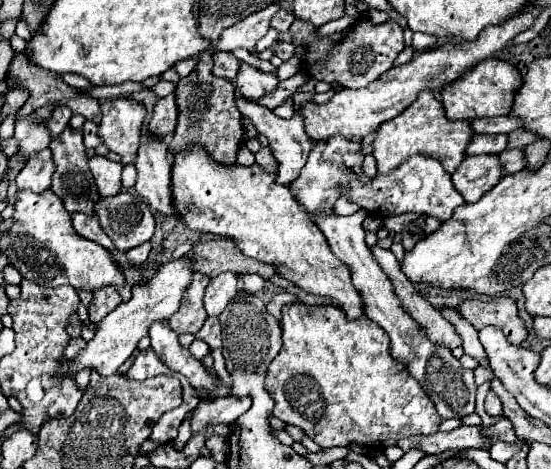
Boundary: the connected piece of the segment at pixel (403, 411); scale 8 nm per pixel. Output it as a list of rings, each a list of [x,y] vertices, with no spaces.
[[[293,302],[283,306],[283,320],[281,320],[281,328],[283,328],[283,348],[277,354],[277,358],[271,362],[271,366],[267,368],[267,382],[265,388],[271,394],[271,398],[275,400],[275,408],[273,408],[273,416],[281,418],[287,424],[299,426],[301,430],[307,432],[307,436],[311,440],[315,440],[319,446],[323,448],[333,448],[333,446],[349,446],[351,442],[359,442],[365,448],[373,448],[373,450],[385,450],[387,446],[395,446],[397,440],[407,438],[407,436],[417,436],[417,434],[433,434],[439,430],[441,424],[441,416],[437,414],[431,398],[427,398],[427,394],[423,392],[423,388],[419,386],[419,382],[415,382],[415,378],[409,376],[409,372],[405,370],[403,364],[399,364],[391,354],[389,354],[389,336],[369,318],[359,318],[359,320],[347,320],[345,312],[335,306],[335,304],[317,304],[317,306],[309,306],[309,304],[301,304],[301,302]]]

